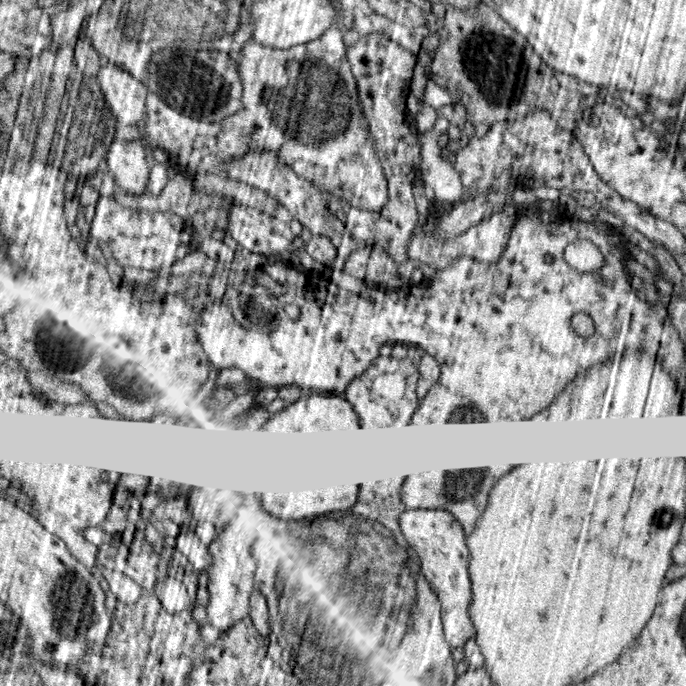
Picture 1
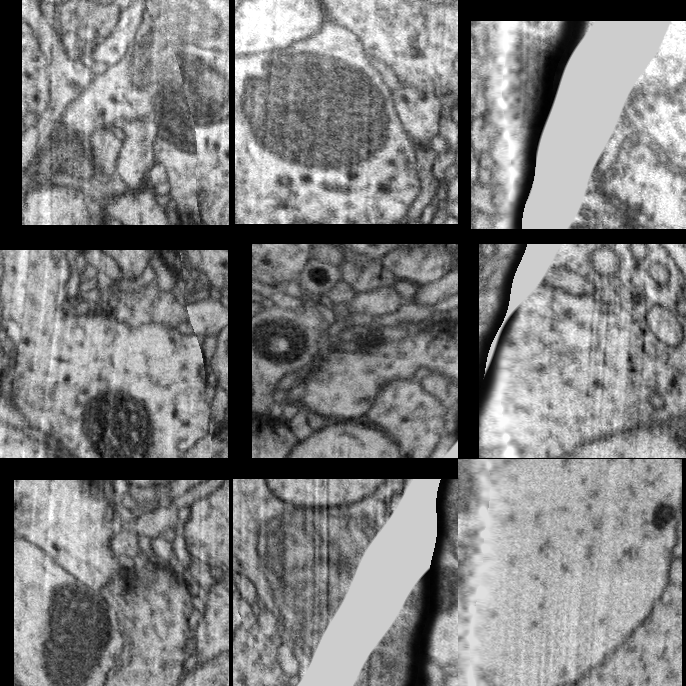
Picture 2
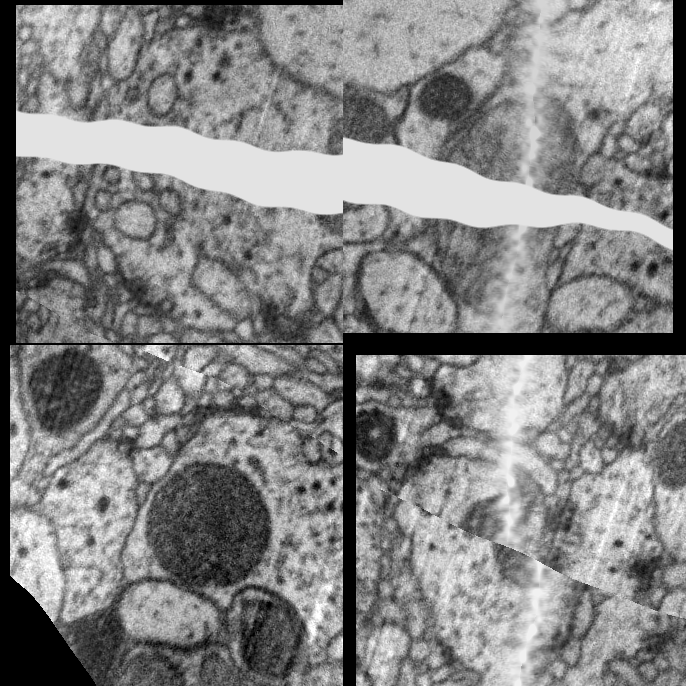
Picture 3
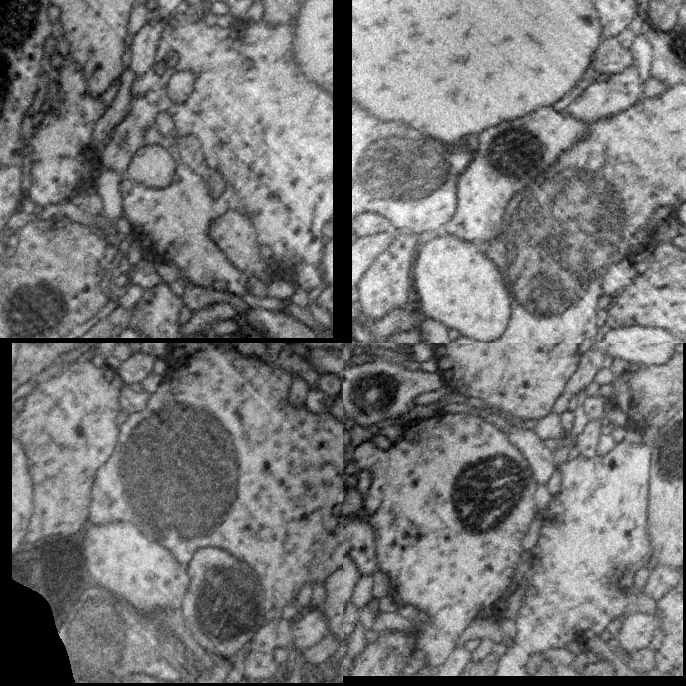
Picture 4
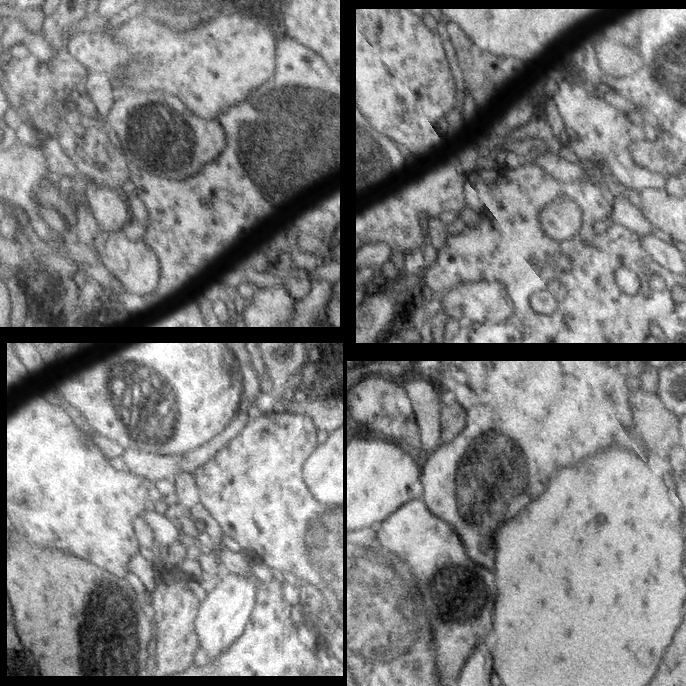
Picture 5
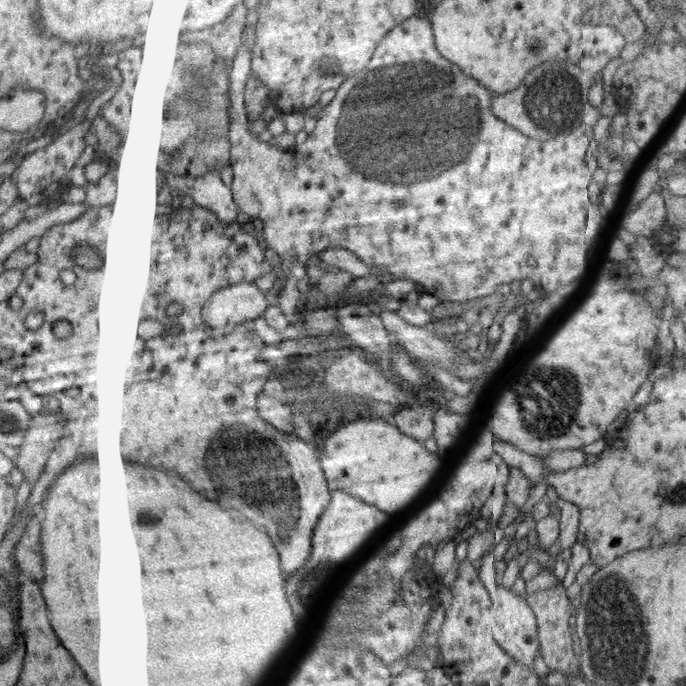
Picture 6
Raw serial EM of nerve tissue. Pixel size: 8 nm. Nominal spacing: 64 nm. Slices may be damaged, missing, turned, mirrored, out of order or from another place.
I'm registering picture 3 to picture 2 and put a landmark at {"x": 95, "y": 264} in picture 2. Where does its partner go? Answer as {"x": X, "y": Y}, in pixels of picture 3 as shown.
{"x": 411, "y": 678}

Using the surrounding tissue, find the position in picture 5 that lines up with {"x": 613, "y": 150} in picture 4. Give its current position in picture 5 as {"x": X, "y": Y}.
{"x": 429, "y": 682}

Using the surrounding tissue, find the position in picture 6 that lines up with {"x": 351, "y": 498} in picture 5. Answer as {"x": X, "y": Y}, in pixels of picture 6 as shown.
{"x": 401, "y": 480}

